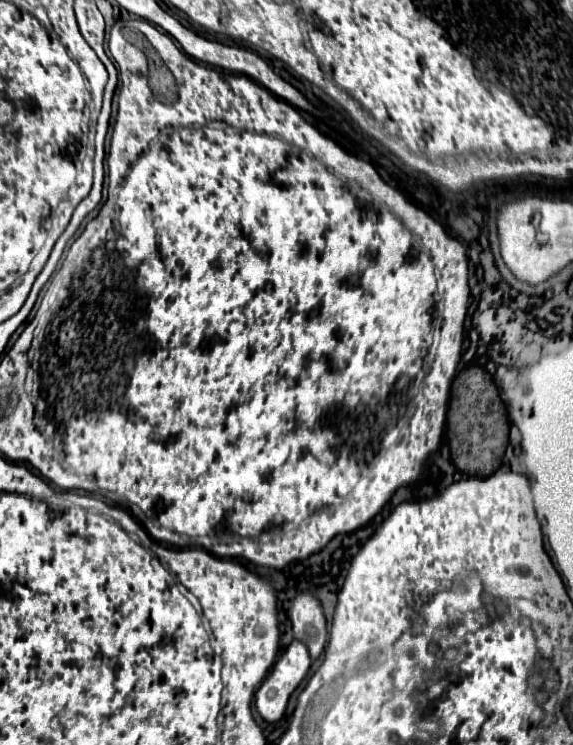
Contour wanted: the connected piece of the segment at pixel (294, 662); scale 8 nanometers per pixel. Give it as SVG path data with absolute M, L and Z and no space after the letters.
M293 641L271 667L255 693L255 707L267 723L275 723L287 709L289 695L311 667L311 655L301 641Z

